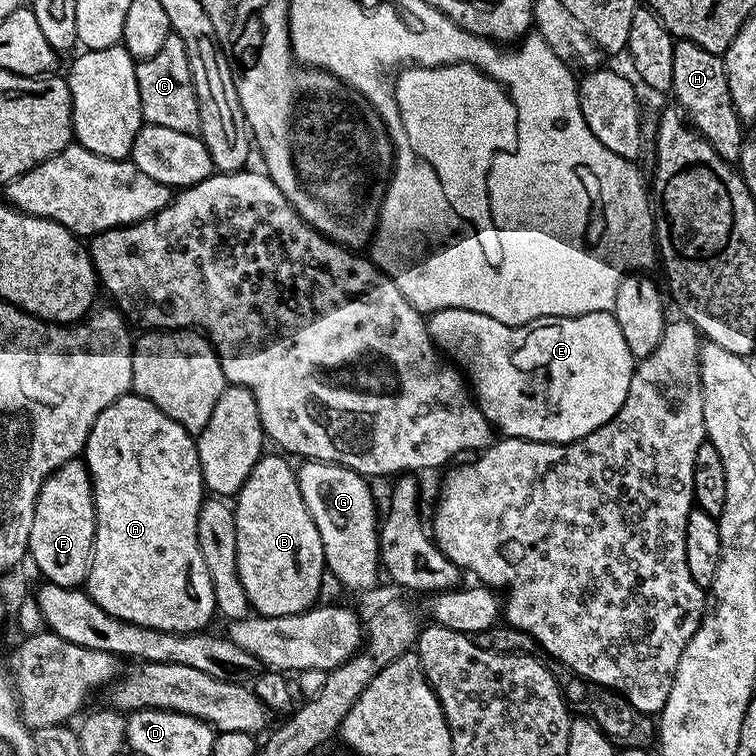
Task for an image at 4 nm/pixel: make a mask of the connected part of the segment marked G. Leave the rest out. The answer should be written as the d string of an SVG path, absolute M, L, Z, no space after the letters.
M304 460L296 468L296 477L298 478L298 490L302 490L302 498L306 502L306 510L310 510L310 518L314 518L314 526L318 526L318 534L322 534L322 546L324 547L324 562L327 571L340 584L345 584L352 592L364 592L367 588L372 588L376 584L376 579L382 576L382 565L380 563L380 530L378 527L378 512L376 516L376 500L372 497L372 492L368 489L369 481L363 476L359 476L354 470L350 470L341 464L331 464L321 460Z

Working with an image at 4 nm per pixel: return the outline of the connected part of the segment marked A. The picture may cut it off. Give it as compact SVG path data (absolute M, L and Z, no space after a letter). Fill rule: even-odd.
M129 394L118 398L94 422L90 434L84 443L82 453L84 464L92 479L92 497L96 507L96 533L94 534L94 546L92 547L92 565L88 568L86 591L106 614L114 614L114 618L122 618L126 622L134 622L138 626L150 626L154 630L166 630L167 632L198 632L209 627L212 616L217 615L216 599L214 598L214 586L210 582L210 570L206 570L206 562L202 562L202 550L198 550L198 510L206 499L206 489L200 459L193 433L187 432L178 422L166 418L154 402L146 398Z

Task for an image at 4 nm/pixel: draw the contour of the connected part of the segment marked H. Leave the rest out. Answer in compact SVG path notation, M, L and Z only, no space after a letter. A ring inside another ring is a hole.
M676 40L671 95L676 96L675 103L697 134L706 138L726 163L735 165L742 154L746 131L740 115L734 110L734 98L730 98L730 82L726 82L723 55L702 50L702 46L689 40Z

